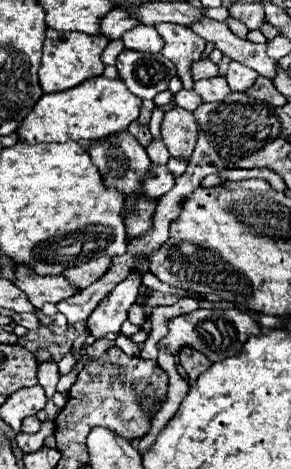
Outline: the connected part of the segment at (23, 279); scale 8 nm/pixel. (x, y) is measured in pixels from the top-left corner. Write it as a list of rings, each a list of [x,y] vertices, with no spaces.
[[[16,267],[16,287],[22,289],[30,303],[40,309],[44,303],[58,303],[60,299],[68,299],[76,293],[76,289],[64,279],[64,275],[36,275],[26,267]]]

